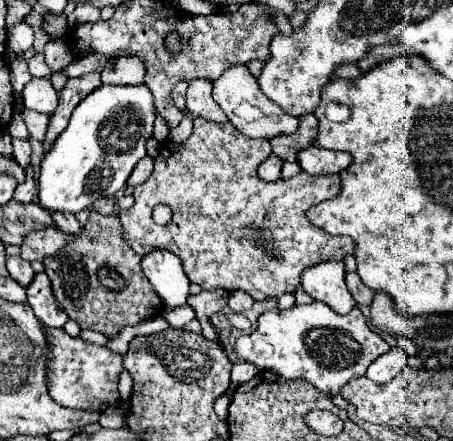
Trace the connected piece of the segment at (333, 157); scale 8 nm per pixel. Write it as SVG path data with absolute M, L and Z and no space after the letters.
M309 146L297 154L297 162L301 168L313 176L325 176L325 174L339 174L351 164L349 152L331 152L319 146Z

